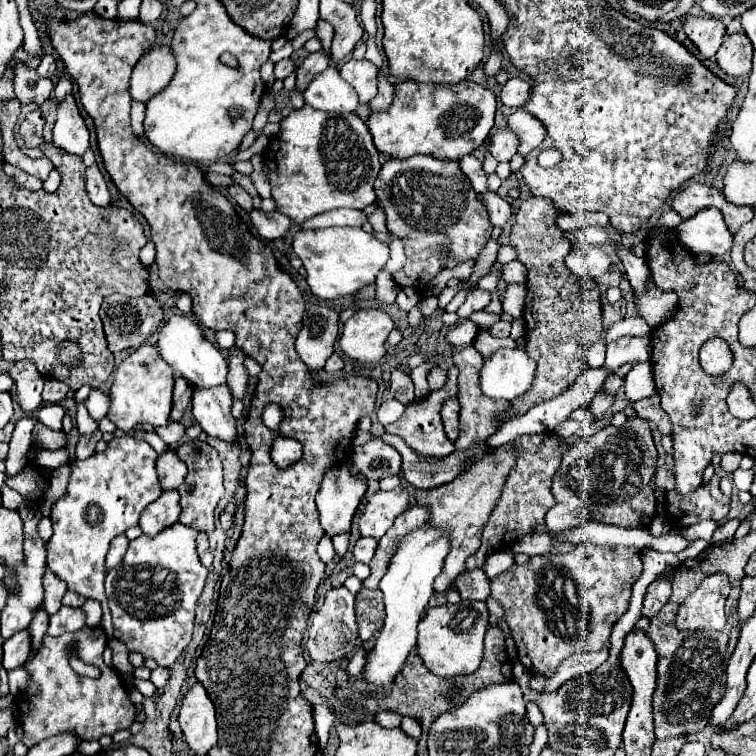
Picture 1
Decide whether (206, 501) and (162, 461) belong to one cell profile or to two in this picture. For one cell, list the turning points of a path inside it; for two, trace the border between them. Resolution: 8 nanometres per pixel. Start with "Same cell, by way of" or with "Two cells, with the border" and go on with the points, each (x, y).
Two cells, with the border (174, 448), (178, 459), (187, 465), (188, 470), (185, 481), (179, 486), (178, 491)

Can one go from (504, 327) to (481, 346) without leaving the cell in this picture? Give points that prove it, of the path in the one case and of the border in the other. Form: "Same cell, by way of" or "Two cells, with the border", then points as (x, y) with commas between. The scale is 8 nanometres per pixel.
Two cells, with the border (488, 331), (489, 334), (491, 334), (491, 336), (494, 336), (496, 339), (507, 339), (510, 337)

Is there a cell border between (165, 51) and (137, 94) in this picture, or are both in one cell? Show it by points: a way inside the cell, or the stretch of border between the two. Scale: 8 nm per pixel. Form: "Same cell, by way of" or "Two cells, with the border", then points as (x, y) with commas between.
Same cell, by way of (151, 73)

